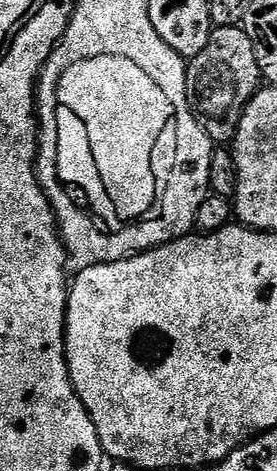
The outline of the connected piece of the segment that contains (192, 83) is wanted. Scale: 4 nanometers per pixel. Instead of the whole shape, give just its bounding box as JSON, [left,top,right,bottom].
[187,26,261,145]

